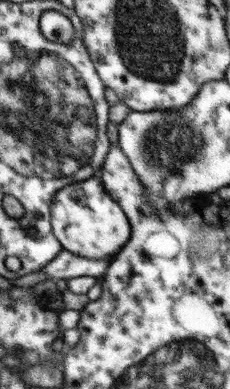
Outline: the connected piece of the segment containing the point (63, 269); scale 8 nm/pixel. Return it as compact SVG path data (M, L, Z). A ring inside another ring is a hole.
M63 249L56 259L41 267L39 271L46 273L48 279L52 281L60 279L68 281L74 277L82 276L102 278L111 265L113 258L93 260L74 255L74 253Z

